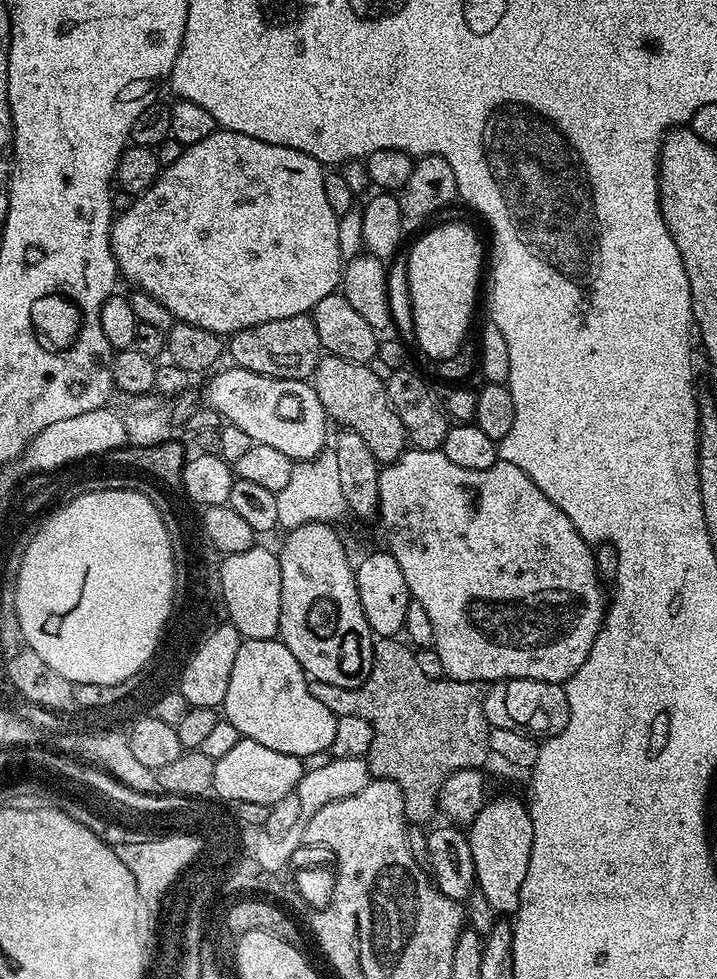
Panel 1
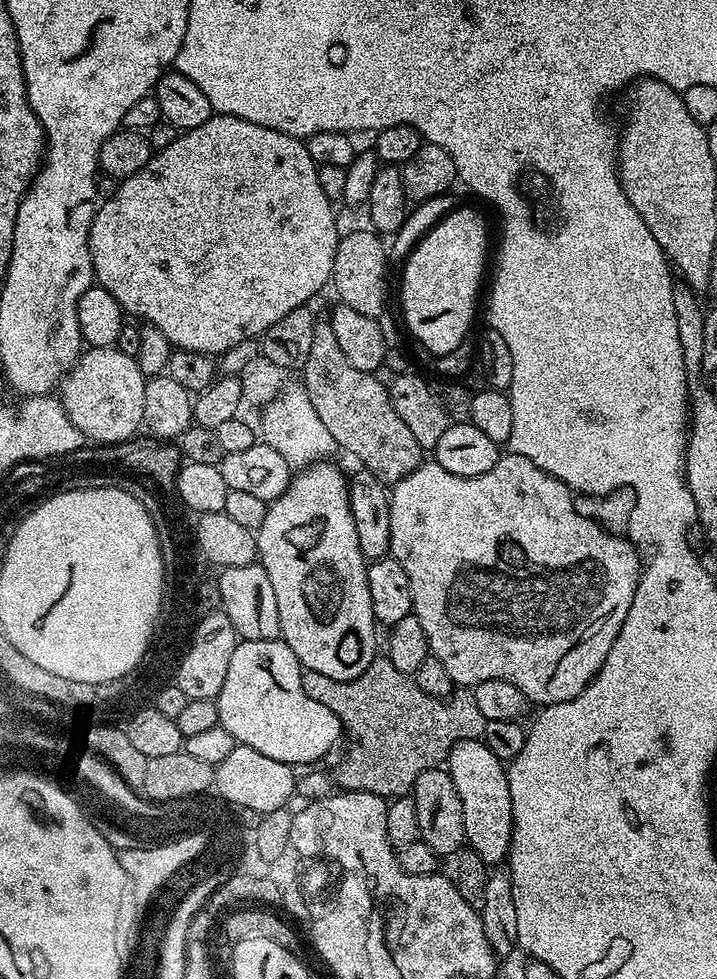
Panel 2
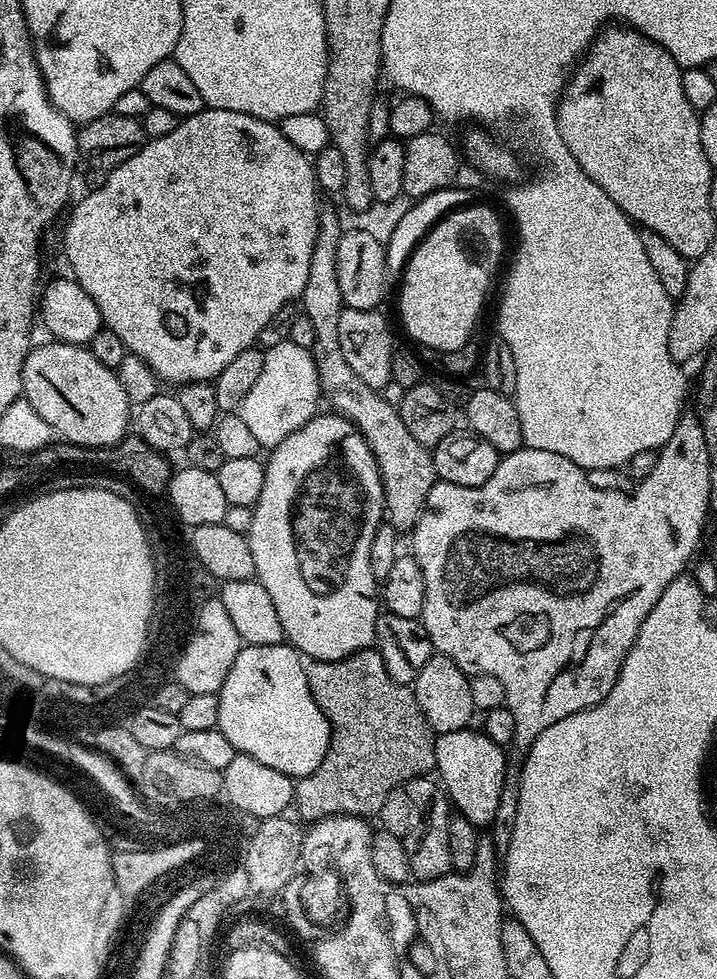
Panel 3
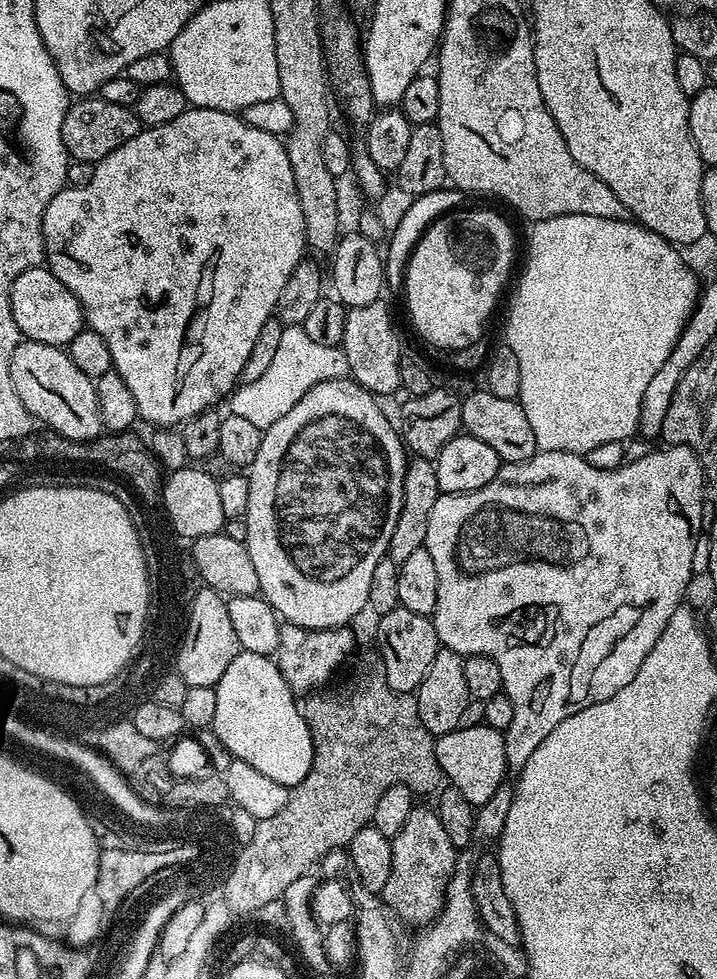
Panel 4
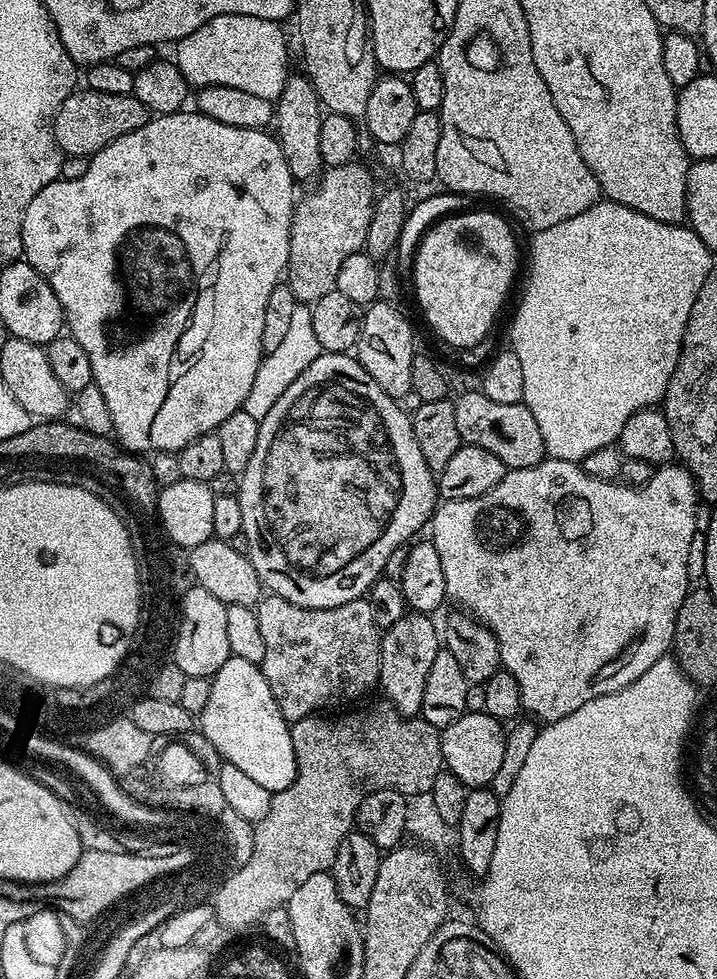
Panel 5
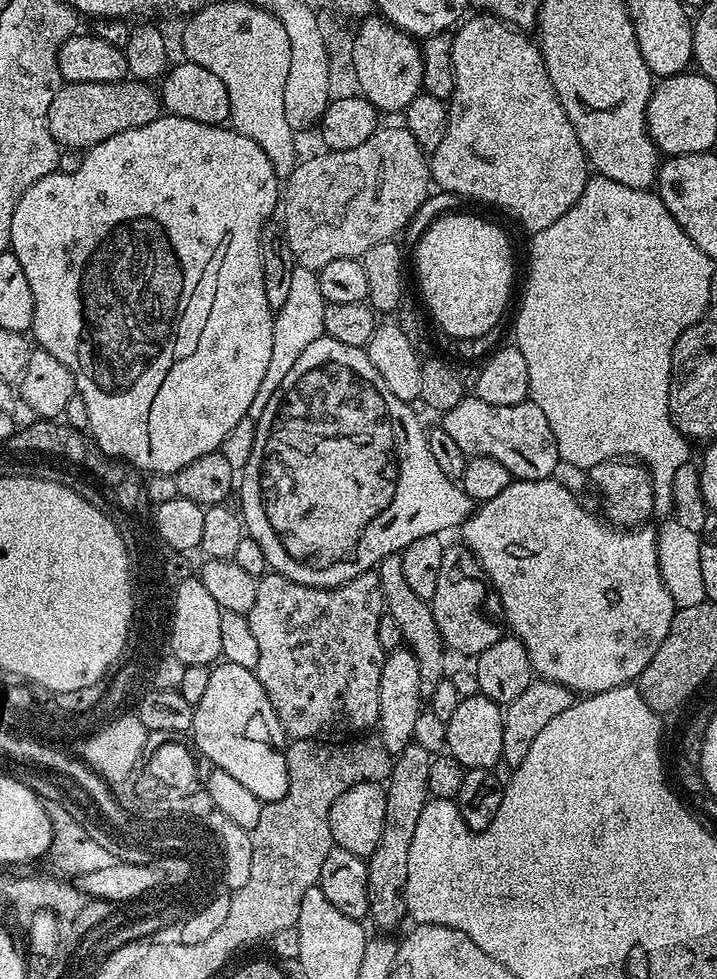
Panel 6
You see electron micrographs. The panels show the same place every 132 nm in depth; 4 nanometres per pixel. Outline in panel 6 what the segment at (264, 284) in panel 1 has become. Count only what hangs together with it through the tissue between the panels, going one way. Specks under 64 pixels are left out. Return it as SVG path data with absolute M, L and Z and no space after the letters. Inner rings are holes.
M161 114L157 120L150 122L146 126L138 126L138 130L126 130L122 134L114 134L114 138L106 138L106 142L98 142L83 153L84 161L77 166L73 172L63 172L57 170L51 172L49 176L44 176L22 194L18 206L14 210L14 218L10 222L10 251L22 262L22 271L30 282L30 294L34 294L34 318L30 329L35 343L41 348L45 348L70 374L74 374L76 391L86 402L86 414L88 415L87 431L93 440L105 454L113 458L119 458L126 464L131 464L133 468L144 474L155 474L157 476L170 476L182 466L190 466L194 458L202 458L202 454L210 454L219 449L220 443L242 422L242 418L248 415L250 402L254 402L254 394L258 394L258 386L262 386L262 378L266 378L266 370L270 366L270 346L274 346L274 334L272 333L272 321L274 310L266 302L266 286L262 286L262 258L260 257L260 238L264 230L268 216L272 211L277 211L278 205L282 200L282 184L276 175L276 165L272 163L269 156L250 138L246 138L231 126L221 126L218 124L203 124L194 122L190 118L178 118L171 114Z

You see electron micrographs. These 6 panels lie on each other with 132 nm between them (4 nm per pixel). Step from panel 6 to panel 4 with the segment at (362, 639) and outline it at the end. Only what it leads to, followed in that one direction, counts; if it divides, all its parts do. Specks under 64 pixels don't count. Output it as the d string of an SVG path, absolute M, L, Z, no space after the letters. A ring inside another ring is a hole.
M287 622L281 623L278 650L274 659L282 678L286 678L293 693L311 694L321 686L327 685L337 675L335 672L343 666L344 659L356 648L356 636L352 630L348 626L303 628Z

